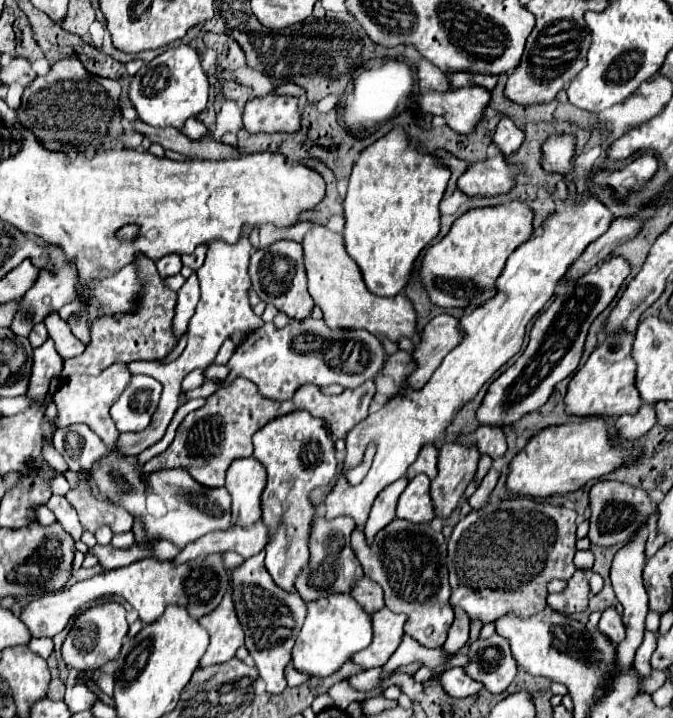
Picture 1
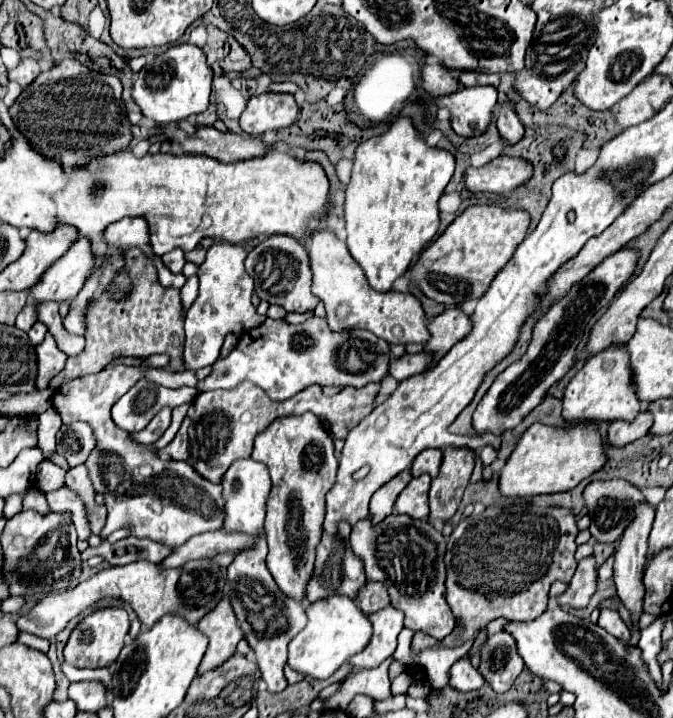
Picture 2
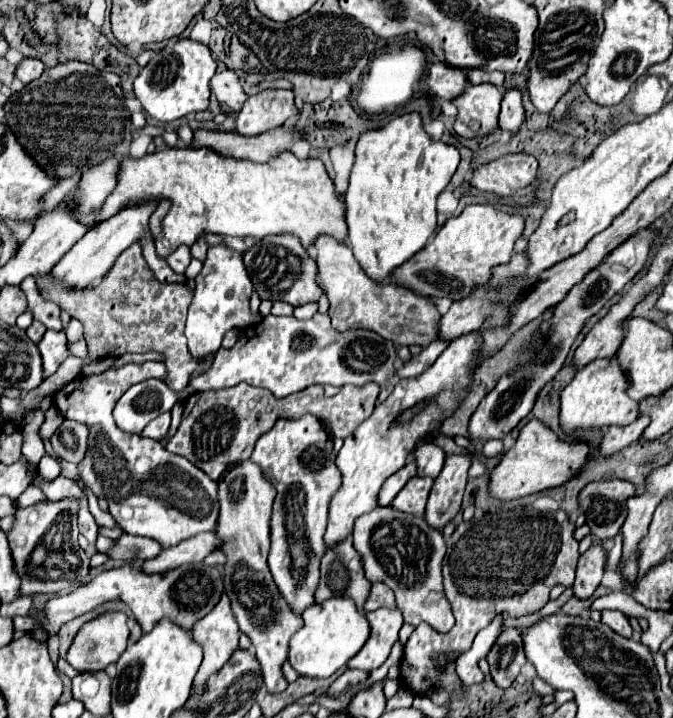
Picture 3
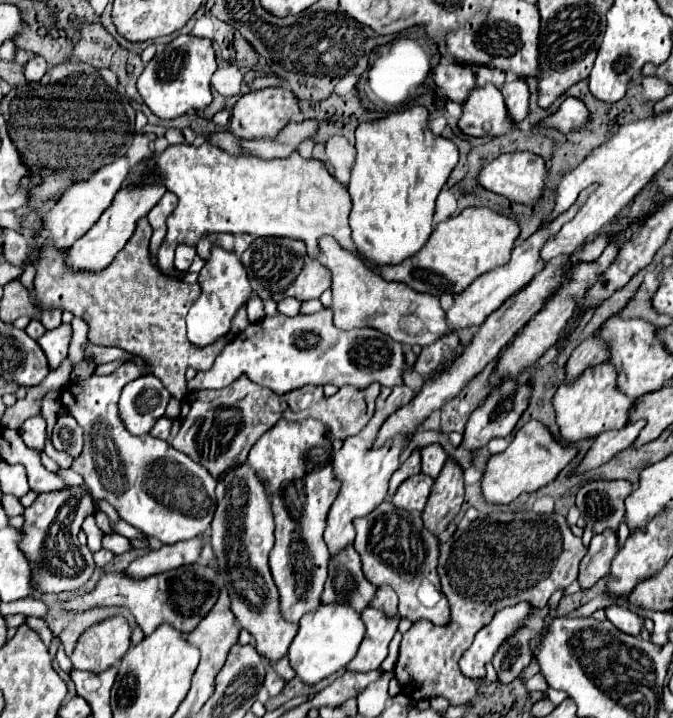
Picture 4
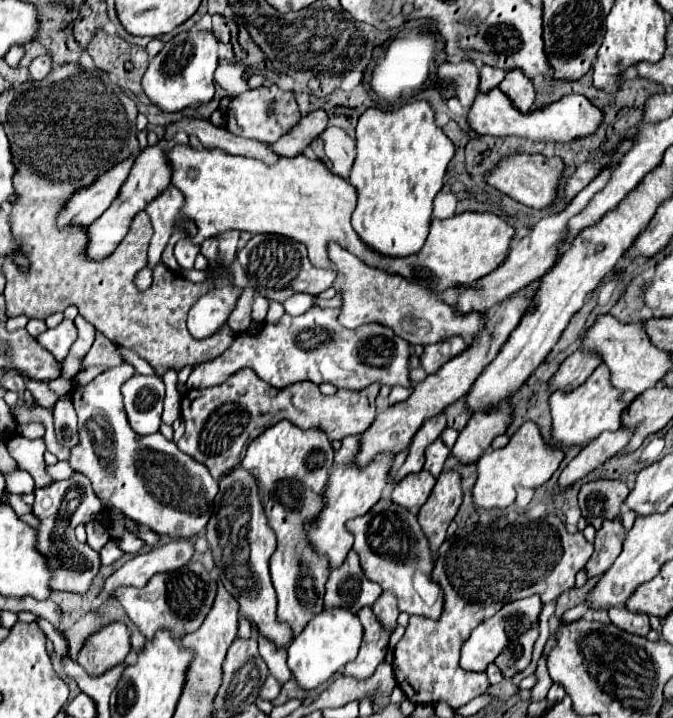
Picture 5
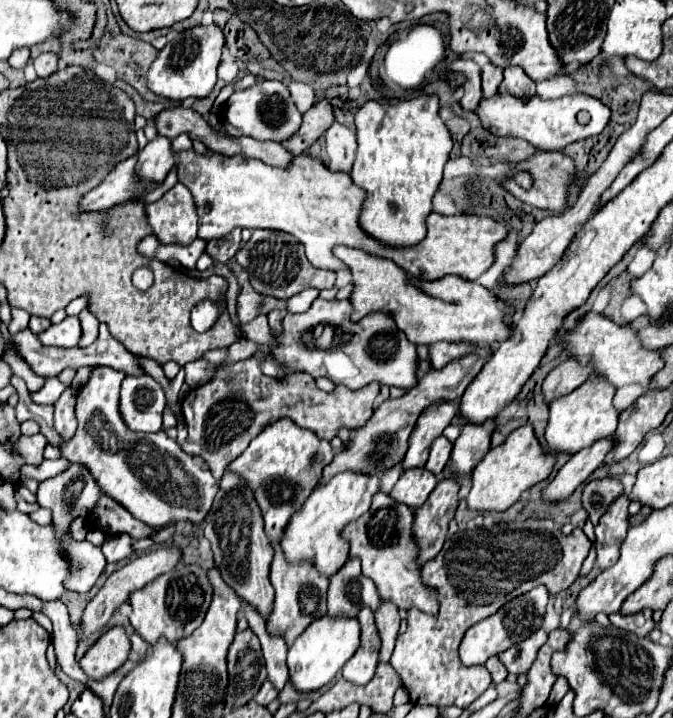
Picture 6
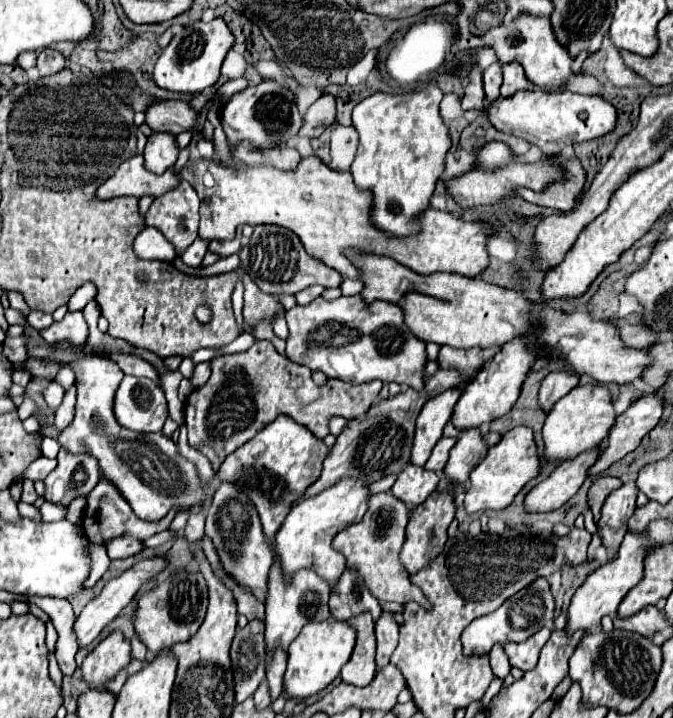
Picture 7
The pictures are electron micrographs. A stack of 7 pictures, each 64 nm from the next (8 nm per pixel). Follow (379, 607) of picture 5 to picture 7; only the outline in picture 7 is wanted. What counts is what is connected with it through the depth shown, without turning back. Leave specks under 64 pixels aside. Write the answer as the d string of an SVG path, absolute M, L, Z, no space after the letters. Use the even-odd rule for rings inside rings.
M384 610L382 616L376 620L376 638L378 638L376 662L378 668L384 668L390 662L390 656L398 644L398 622L394 620L392 612Z

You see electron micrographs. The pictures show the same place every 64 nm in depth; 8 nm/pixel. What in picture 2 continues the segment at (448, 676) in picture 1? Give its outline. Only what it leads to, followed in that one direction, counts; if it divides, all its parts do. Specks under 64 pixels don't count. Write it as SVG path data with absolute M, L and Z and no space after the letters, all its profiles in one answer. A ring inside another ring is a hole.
M462 658L450 668L448 684L460 692L472 692L484 684L484 678L476 672L476 668L472 668L472 664L466 658Z

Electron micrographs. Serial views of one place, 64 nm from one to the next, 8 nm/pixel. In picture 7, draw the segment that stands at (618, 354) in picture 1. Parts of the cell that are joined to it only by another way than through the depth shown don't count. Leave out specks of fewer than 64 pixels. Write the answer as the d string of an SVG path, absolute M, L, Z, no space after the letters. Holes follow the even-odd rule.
M600 384L576 386L564 398L560 398L548 412L548 418L542 428L546 450L544 454L548 460L574 458L580 452L596 448L604 438L608 438L608 432L614 424L616 424L616 412L612 406L612 396L606 386Z

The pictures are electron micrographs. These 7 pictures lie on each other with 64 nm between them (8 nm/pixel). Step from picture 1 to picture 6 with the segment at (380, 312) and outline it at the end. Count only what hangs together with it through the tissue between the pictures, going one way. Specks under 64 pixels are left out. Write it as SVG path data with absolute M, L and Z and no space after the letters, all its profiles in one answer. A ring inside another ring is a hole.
M336 246L334 256L340 258L352 272L352 294L350 294L350 320L362 320L364 316L372 312L384 312L390 314L392 320L396 320L396 326L400 332L412 340L412 344L434 344L434 342L472 342L476 346L498 346L504 342L512 328L504 324L504 314L512 310L510 306L500 306L498 298L484 286L474 282L474 290L470 296L466 296L462 302L450 304L442 302L438 298L428 296L420 288L408 282L400 282L400 274L396 272L394 264L390 260L382 260L376 256L370 256L356 248Z

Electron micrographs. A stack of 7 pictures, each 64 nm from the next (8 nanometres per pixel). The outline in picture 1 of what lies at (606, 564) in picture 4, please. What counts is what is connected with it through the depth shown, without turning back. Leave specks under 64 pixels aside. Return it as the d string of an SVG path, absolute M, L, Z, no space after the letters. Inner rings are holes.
M576 570L574 576L568 580L568 586L560 594L548 594L546 604L550 608L556 608L558 612L566 612L568 616L574 612L582 612L588 606L590 598L590 586L588 576L582 570Z

